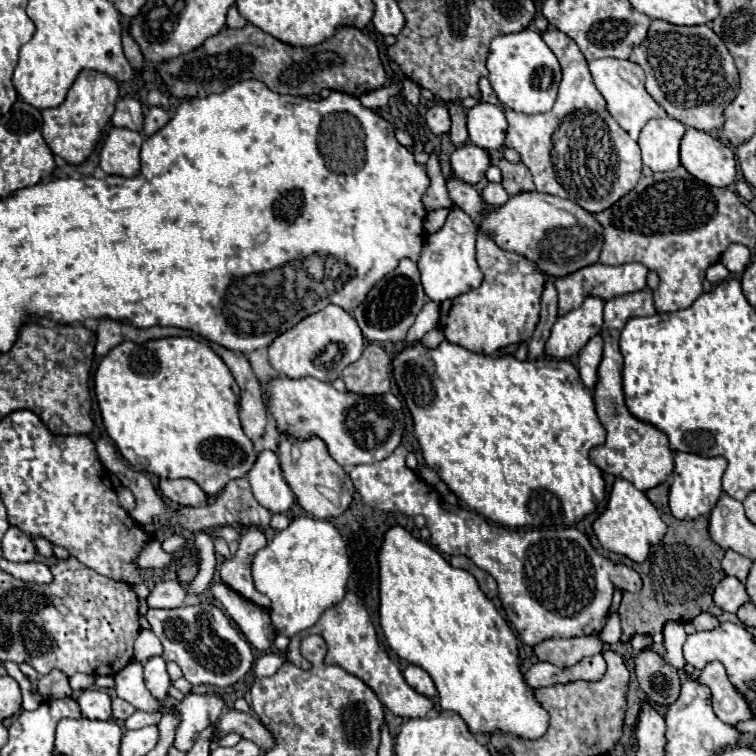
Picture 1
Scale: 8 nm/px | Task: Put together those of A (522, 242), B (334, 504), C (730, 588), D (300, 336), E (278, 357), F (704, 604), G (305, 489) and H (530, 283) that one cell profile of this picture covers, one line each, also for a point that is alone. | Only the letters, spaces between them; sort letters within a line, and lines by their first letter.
A
B G
C
D E
F
H

